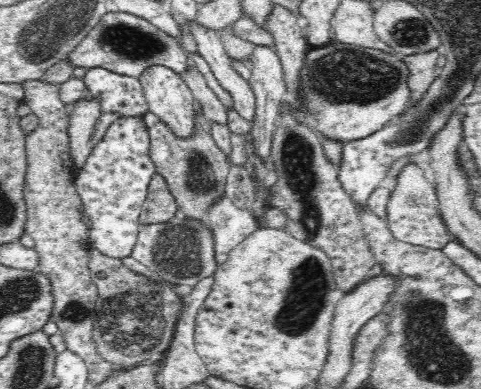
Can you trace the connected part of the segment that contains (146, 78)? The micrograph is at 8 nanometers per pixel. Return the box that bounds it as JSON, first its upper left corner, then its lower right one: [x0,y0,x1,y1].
[139,65,197,138]

